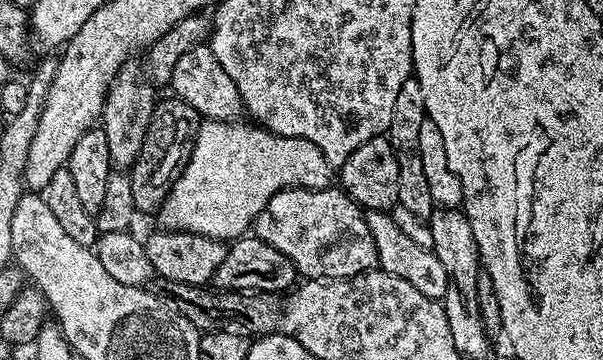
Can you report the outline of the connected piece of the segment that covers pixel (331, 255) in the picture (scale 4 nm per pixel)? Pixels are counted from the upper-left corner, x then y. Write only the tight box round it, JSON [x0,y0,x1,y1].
[254,186,377,279]

